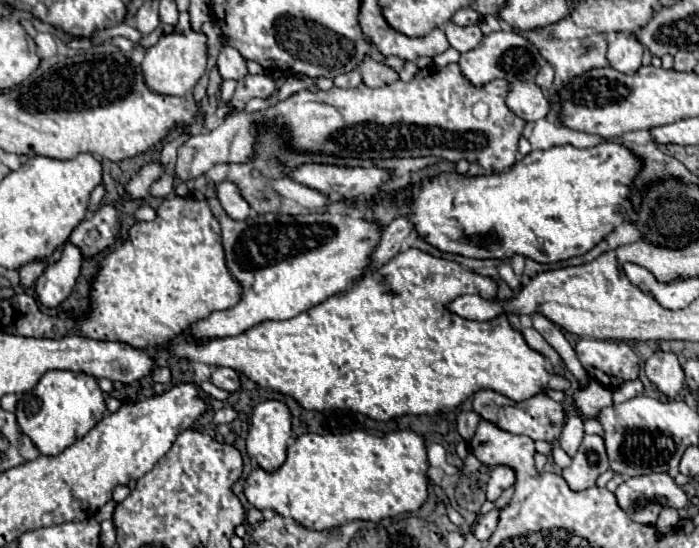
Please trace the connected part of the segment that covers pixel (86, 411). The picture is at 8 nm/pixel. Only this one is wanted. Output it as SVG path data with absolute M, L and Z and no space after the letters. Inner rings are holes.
M50 370L30 392L24 392L18 398L16 420L22 434L26 434L44 456L56 456L86 436L104 412L104 394L92 376L68 370Z

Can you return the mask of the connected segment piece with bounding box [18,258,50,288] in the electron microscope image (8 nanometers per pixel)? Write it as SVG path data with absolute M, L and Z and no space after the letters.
M40 258L40 262L30 262L30 264L20 266L18 268L20 284L24 288L32 288L36 284L36 278L40 278L40 274L44 274L46 266L50 266L50 260L46 260L46 258Z

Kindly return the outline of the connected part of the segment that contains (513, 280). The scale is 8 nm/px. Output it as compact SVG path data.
M502 264L502 266L498 266L498 274L500 274L500 278L502 278L512 290L518 290L518 288L520 288L520 284L522 284L522 276L516 276L516 274L512 272L510 264Z

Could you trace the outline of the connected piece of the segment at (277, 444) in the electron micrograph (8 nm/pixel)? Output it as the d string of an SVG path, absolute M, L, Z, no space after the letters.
M266 400L254 408L252 428L246 438L246 452L262 470L278 470L286 460L290 436L290 412L286 404Z

